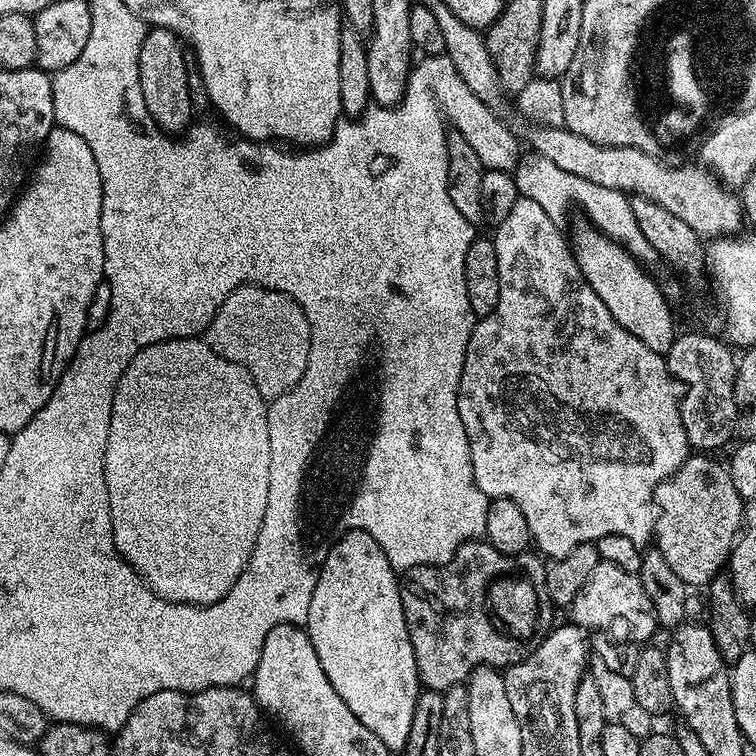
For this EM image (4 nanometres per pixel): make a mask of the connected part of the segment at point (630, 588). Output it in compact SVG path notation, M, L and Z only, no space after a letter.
M603 562L594 566L594 574L590 574L578 598L574 598L570 612L572 612L571 623L585 630L608 630L617 620L618 623L625 624L632 631L631 639L636 642L651 641L653 639L651 636L658 632L654 606L642 586L639 575L622 570L622 566Z

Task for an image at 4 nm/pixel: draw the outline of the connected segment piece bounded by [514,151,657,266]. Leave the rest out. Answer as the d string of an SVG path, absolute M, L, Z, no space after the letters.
M529 151L527 155L514 167L519 195L538 202L538 206L542 206L542 210L546 210L546 214L550 214L550 218L557 222L563 221L563 216L577 204L589 216L587 219L591 227L597 228L608 239L624 245L635 260L648 266L651 260L657 259L654 246L650 246L642 230L638 230L638 221L634 218L634 210L630 210L630 199L625 193L610 190L607 186L598 186L595 182L586 182L586 178L577 178L575 174L566 174L566 170L554 166L550 158L542 158L534 151Z

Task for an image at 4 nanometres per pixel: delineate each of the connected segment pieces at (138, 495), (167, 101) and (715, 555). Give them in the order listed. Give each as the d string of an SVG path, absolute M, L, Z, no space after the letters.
M187 336L181 340L164 340L160 344L151 344L141 350L139 354L126 366L118 386L114 390L114 402L112 403L112 417L110 418L110 434L106 438L106 454L104 455L104 477L106 478L106 490L110 498L110 522L112 523L112 537L114 546L120 552L120 557L132 567L144 579L145 584L152 589L156 595L164 600L169 600L172 604L181 606L203 606L205 604L217 604L222 597L227 594L234 582L242 575L248 564L252 561L254 546L258 542L258 534L262 530L262 518L266 518L266 506L270 498L270 430L268 429L268 417L270 415L269 405L265 398L258 392L258 386L255 385L254 378L250 376L246 369L240 364L227 361L226 358L219 357L211 349L204 338L193 338Z
M149 27L143 33L138 54L142 98L146 98L146 110L150 110L150 118L154 118L158 127L169 134L187 133L194 120L190 96L187 94L186 67L183 61L185 53L180 37L169 28Z
M708 454L689 455L688 461L670 477L656 487L654 497L654 511L656 518L656 531L654 533L654 548L666 558L670 570L682 578L682 582L693 589L703 589L711 584L713 578L721 575L720 568L729 563L732 550L744 527L744 505L745 501L734 490L734 482L730 478L727 467L718 461L712 460Z

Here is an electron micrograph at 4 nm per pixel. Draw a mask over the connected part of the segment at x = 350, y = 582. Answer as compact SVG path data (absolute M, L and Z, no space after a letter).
M347 532L345 536L341 536L336 541L336 545L330 550L326 562L320 568L320 577L314 586L314 598L310 598L310 614L306 631L310 642L314 642L314 654L318 654L318 658L322 662L322 670L326 670L326 678L330 678L330 686L334 686L334 690L338 690L338 698L342 698L342 702L346 702L346 706L350 706L354 718L358 718L358 722L362 722L362 726L366 726L366 730L375 734L388 747L389 753L403 753L406 738L410 738L410 722L414 722L414 706L420 697L422 685L414 662L414 646L410 646L410 634L406 630L406 618L402 614L398 573L392 567L390 558L386 558L382 546L378 546L378 542L374 542L374 538L370 538L370 534Z

